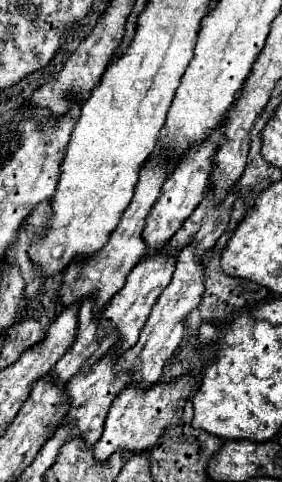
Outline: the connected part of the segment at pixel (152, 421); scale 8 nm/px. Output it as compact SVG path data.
M184 373L182 377L176 377L170 383L158 381L156 385L152 385L152 389L148 389L148 393L140 393L140 389L132 389L132 385L126 385L110 407L110 413L108 413L106 425L104 425L104 433L94 447L94 457L98 461L106 461L112 453L116 453L120 449L124 455L150 451L156 445L162 431L168 425L176 423L176 409L178 409L180 401L190 395L190 389L194 387L194 383L196 383L194 375Z

